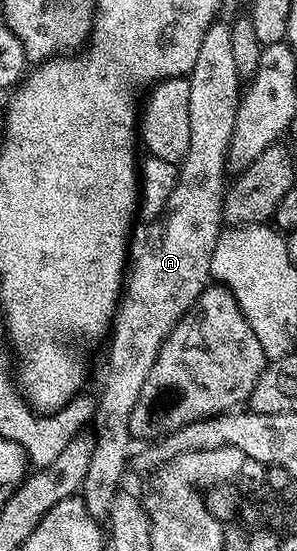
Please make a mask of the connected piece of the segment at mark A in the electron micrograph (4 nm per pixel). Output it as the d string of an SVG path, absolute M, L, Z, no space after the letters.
M223 22L214 23L208 30L208 34L204 34L204 42L200 42L200 54L196 54L196 66L192 66L192 70L189 74L189 82L191 89L189 91L189 125L191 126L191 145L188 146L187 156L180 163L178 168L178 181L176 186L172 190L172 198L168 198L166 203L166 211L161 216L155 218L154 221L149 225L150 233L146 236L146 245L138 252L138 257L133 257L132 267L129 269L128 275L124 280L124 291L122 293L121 301L118 305L118 310L114 314L114 322L112 325L112 331L109 333L108 341L110 340L110 354L106 358L106 377L102 380L102 393L96 396L97 408L93 415L93 428L98 430L98 436L96 435L96 441L94 443L94 453L92 454L92 462L88 466L88 474L84 474L84 482L80 489L80 495L83 500L86 501L88 506L88 514L92 514L99 520L99 522L105 521L109 517L110 511L112 510L112 502L116 498L116 494L120 490L118 484L122 480L122 475L125 474L126 468L128 472L128 461L131 459L132 451L130 452L130 443L132 443L132 437L130 435L130 414L134 409L134 404L137 402L140 396L140 390L148 374L152 370L152 366L156 362L158 357L158 351L162 349L162 342L168 338L168 334L173 328L178 325L179 320L186 315L187 312L193 308L196 301L200 298L200 294L205 290L211 283L212 277L210 274L210 267L212 266L212 250L216 250L216 242L218 236L222 233L224 227L224 221L222 219L222 197L226 195L228 187L228 157L230 155L230 143L232 142L232 130L236 126L236 110L238 109L238 101L241 100L244 93L243 81L238 79L236 74L236 61L232 58L232 42L230 41L230 27L229 23L222 24Z

